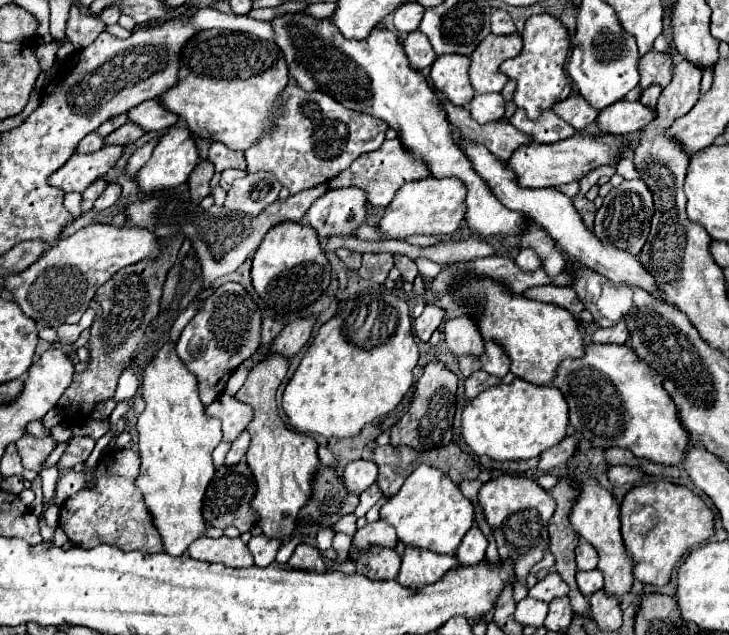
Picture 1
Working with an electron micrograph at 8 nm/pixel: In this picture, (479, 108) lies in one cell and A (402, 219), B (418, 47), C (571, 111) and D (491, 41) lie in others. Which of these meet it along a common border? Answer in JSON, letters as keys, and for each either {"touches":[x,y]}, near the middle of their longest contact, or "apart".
{"A":"apart","B":"apart","C":"apart","D":{"touches":[487,92]}}

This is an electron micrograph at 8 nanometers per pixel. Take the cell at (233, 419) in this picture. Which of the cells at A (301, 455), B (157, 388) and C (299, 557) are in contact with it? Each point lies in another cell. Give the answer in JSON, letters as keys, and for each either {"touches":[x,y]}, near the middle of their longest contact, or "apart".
{"A":{"touches":[247,405]},"B":{"touches":[217,419]},"C":"apart"}

